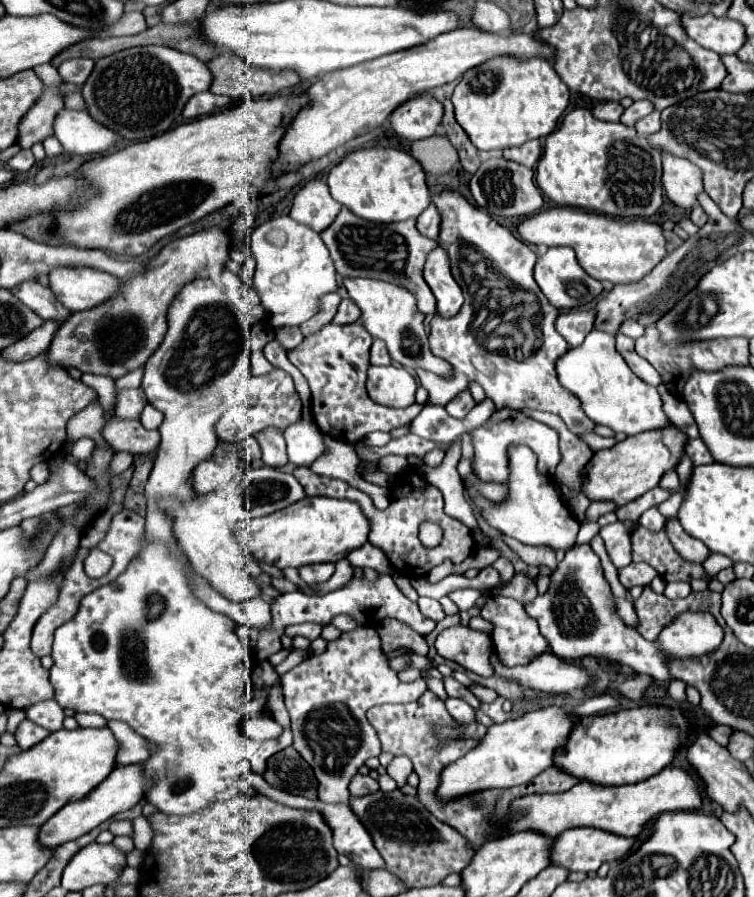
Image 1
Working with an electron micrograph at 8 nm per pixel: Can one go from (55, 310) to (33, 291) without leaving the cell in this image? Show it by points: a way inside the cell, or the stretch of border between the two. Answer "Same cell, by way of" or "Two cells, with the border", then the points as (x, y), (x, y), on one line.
Same cell, by way of (40, 303)

